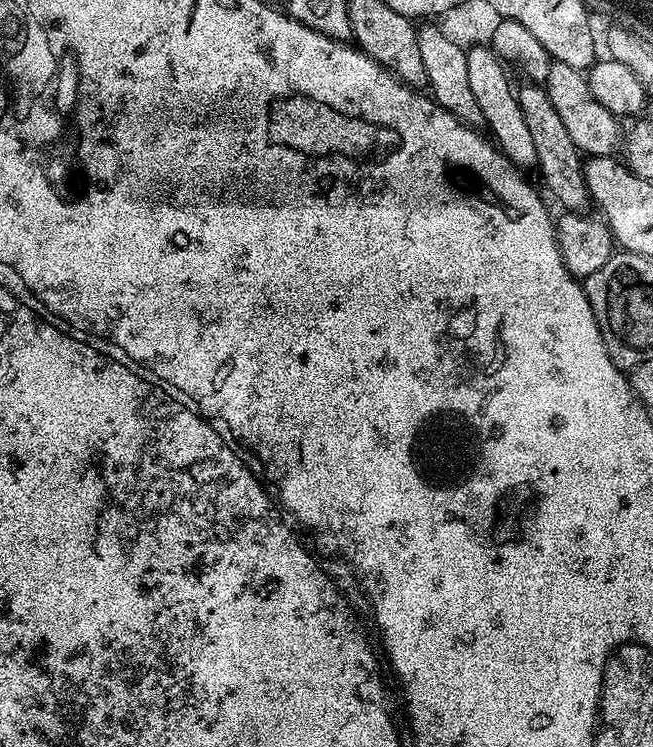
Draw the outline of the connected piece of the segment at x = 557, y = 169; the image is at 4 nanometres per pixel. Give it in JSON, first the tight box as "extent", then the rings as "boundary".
{"extent":[518,82,590,213],"boundary":[[[531,82],[519,85],[518,95],[522,114],[526,118],[526,126],[534,137],[534,154],[536,155],[536,168],[548,187],[547,195],[561,204],[564,212],[587,213],[590,208],[590,197],[586,178],[584,177],[584,160],[578,146],[574,146],[566,125],[562,123],[562,117],[558,110],[554,110],[554,102],[550,102],[547,87]]]}

